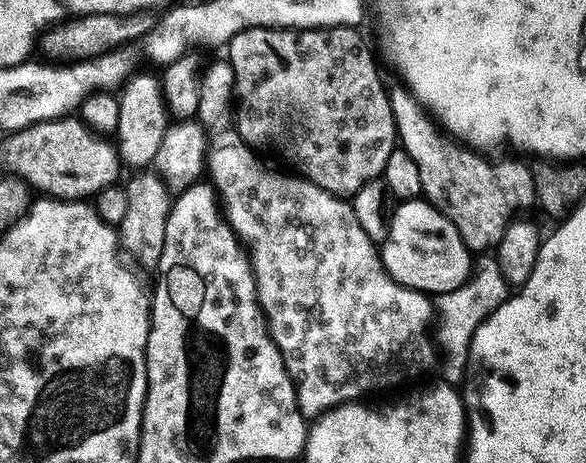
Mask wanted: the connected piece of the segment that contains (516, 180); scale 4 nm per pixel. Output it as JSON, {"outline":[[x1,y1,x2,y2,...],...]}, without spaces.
{"outline":[[404,88,389,90,389,103,393,109,393,119,397,125,397,140,400,149,415,160,419,167,419,184,424,201,431,203,436,210,443,212,455,228,459,228,459,236,463,236,463,244,470,252,489,252,503,240,503,232,518,217,520,210,534,209,537,197,533,183,533,171,521,162,488,162,488,157,478,151,454,140,442,132,437,123,427,113,424,106]]}

